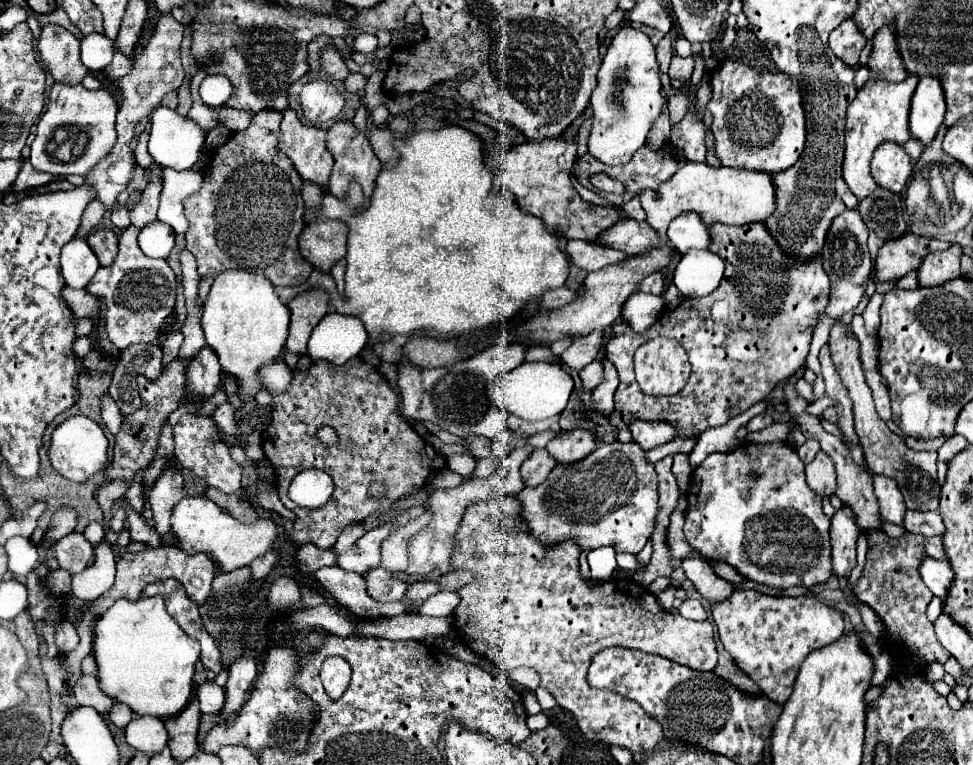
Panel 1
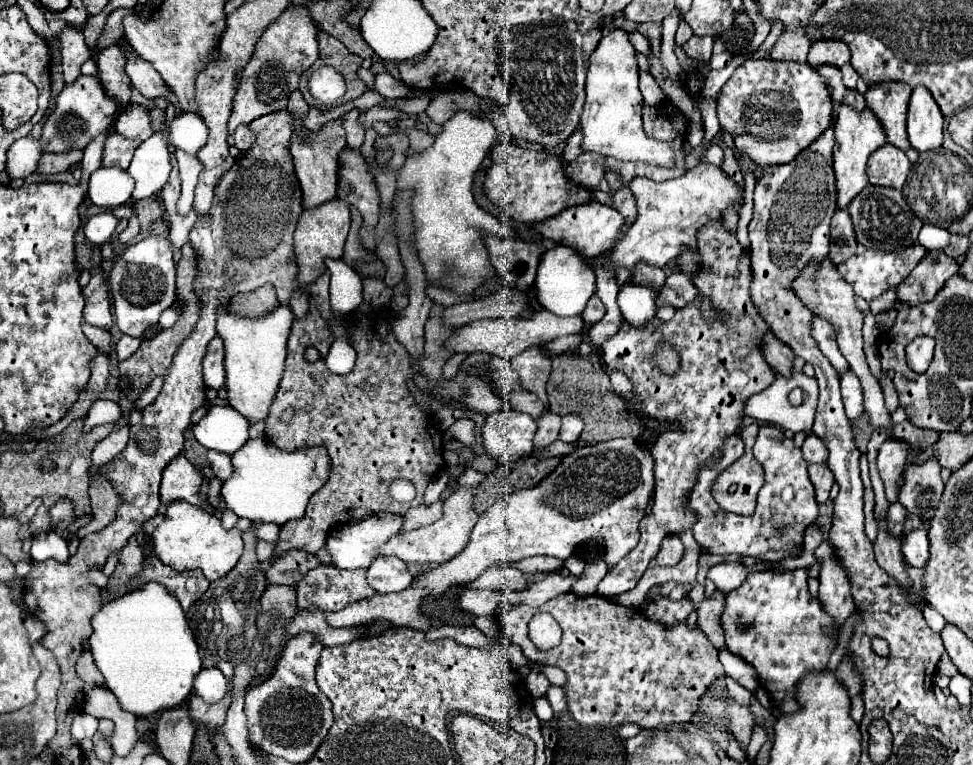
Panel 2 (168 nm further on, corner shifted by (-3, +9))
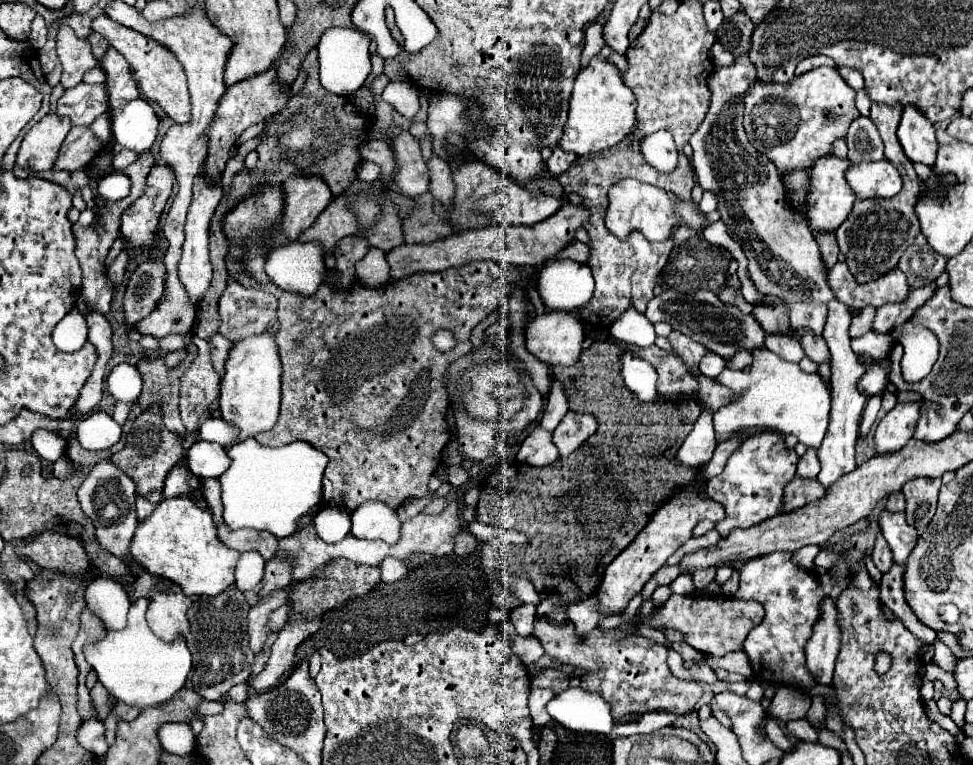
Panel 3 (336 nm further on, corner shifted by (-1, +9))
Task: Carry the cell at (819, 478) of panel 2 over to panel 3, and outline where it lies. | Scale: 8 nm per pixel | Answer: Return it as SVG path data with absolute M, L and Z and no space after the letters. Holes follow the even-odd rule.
M793 478L789 486L785 488L785 510L783 514L789 514L797 508L807 506L809 502L821 498L825 494L825 488L817 480L803 480L803 478Z

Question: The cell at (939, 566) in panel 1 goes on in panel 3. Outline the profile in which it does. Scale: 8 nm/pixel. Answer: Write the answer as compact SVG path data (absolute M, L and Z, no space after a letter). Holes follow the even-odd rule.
M883 510L879 514L879 532L893 550L897 564L903 564L917 542L917 530L905 522L903 512Z

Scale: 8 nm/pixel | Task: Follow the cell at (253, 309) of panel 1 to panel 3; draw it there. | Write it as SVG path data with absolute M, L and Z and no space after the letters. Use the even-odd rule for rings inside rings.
M263 332L259 336L251 336L237 342L231 348L229 360L225 364L219 394L221 418L237 426L239 430L237 442L259 432L271 430L279 418L279 400L281 400L281 360L275 338Z

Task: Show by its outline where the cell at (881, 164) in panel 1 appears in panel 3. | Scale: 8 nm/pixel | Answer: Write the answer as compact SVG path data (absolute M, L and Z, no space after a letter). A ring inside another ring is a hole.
M887 160L853 164L845 172L845 180L849 182L849 188L857 200L891 198L901 190L901 176L897 174L897 168Z

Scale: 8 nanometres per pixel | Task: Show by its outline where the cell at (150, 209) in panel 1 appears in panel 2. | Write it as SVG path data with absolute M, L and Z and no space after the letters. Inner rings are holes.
M133 210L133 216L129 218L127 228L119 234L119 242L121 244L129 244L137 234L139 234L139 218L137 218L137 210Z

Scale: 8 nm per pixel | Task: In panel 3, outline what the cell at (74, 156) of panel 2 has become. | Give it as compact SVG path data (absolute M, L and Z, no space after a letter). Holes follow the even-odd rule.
M73 126L61 146L57 166L53 170L67 170L67 172L81 170L89 166L97 158L97 154L103 150L105 150L105 144L97 142L91 128Z

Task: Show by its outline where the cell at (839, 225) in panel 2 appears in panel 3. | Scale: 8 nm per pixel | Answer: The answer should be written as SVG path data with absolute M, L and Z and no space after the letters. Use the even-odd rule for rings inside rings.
M813 234L817 244L819 244L819 250L821 250L821 260L825 262L827 270L835 266L837 262L837 254L839 254L839 246L837 246L837 240L835 240L835 234Z

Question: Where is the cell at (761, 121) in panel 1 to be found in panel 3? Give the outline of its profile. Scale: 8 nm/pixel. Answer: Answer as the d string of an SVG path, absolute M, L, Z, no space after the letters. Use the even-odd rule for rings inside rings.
M817 68L809 70L803 76L793 78L789 84L763 84L755 82L751 90L745 96L745 132L749 142L765 154L779 172L789 172L789 170L809 170L817 158L827 156L833 148L833 142L843 138L847 134L849 124L859 118L859 110L855 108L855 90L841 78L837 68Z

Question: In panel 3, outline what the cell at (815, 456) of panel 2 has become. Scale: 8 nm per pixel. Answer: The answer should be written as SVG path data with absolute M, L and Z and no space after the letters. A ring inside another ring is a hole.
M807 450L805 456L797 464L797 474L795 476L799 476L799 478L815 478L817 474L819 474L819 458L817 458L817 452Z

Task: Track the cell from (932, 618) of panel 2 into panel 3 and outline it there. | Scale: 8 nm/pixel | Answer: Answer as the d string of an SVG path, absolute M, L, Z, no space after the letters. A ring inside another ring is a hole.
M937 638L935 642L933 642L933 646L935 646L935 654L933 654L933 662L943 670L943 672L949 672L949 674L953 674L953 666L957 664L957 656Z

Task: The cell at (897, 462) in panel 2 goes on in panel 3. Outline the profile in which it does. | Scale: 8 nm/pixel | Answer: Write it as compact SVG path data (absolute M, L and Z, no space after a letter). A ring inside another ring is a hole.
M919 402L897 404L891 412L887 412L875 432L877 454L901 450L913 438L919 412L921 412Z

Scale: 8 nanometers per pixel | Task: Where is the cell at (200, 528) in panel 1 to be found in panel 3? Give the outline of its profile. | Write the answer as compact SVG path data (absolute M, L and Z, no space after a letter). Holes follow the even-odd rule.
M165 498L157 504L153 514L137 524L137 530L133 534L133 546L129 548L129 554L135 562L139 562L151 576L175 582L181 586L185 596L217 596L227 586L235 582L235 564L239 560L239 552L223 546L217 538L217 530L211 520L211 512L199 508L189 498Z

